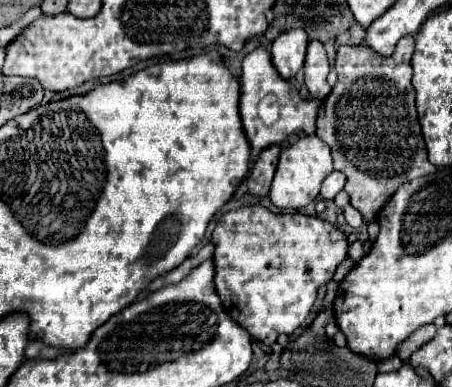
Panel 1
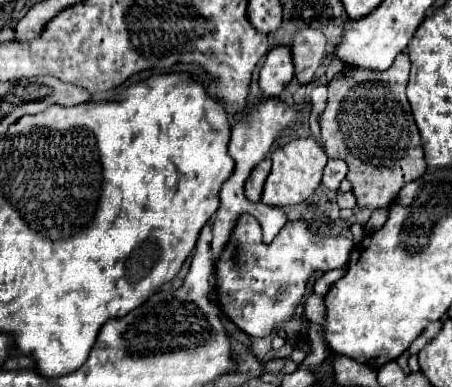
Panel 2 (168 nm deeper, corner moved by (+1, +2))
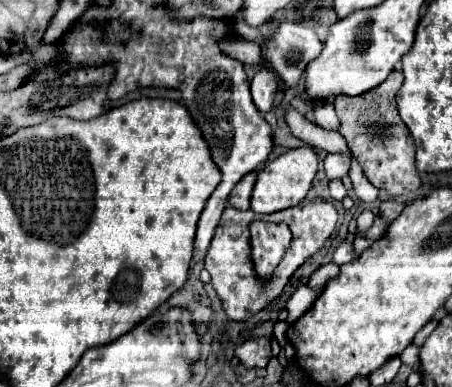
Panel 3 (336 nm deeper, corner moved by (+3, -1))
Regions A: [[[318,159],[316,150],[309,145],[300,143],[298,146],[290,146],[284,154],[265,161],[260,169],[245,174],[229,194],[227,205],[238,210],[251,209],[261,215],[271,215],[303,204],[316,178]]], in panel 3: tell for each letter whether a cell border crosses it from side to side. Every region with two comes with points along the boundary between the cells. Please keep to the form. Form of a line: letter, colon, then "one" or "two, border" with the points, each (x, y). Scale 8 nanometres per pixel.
A: two, border (258, 170), (255, 184), (251, 191), (250, 208)

